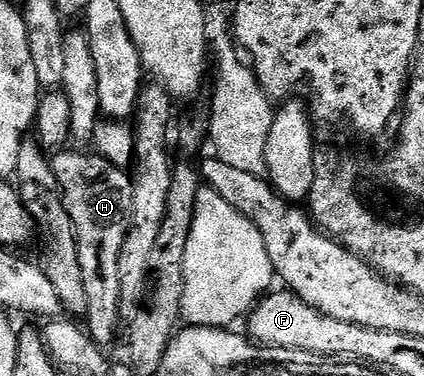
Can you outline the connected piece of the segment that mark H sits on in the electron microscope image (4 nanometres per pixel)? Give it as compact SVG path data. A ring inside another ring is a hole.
M64 148L59 152L53 153L50 161L54 176L60 185L60 194L64 198L65 210L69 213L76 232L78 264L81 265L82 279L85 281L84 289L86 290L87 303L89 305L86 317L86 323L88 323L86 330L93 345L100 349L108 350L114 342L116 329L122 325L120 317L119 260L121 259L123 244L126 242L128 229L132 222L134 188L127 169L116 166L97 152L83 154L80 151L83 149L68 149Z

